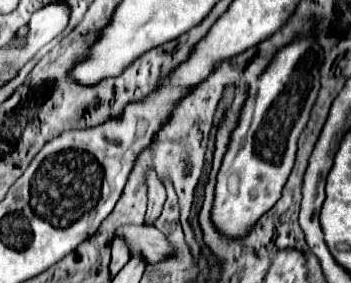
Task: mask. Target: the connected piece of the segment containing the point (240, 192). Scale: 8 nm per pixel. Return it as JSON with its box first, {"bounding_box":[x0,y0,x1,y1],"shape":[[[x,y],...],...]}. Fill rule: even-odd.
{"bounding_box":[212,38,322,238],"shape":[[[300,38],[282,48],[266,72],[252,84],[250,98],[240,114],[240,124],[232,134],[230,148],[218,172],[212,220],[224,234],[232,238],[244,236],[280,198],[282,186],[294,166],[298,136],[308,122],[318,94],[320,62],[322,50],[318,44],[312,38]],[[234,218],[238,226],[234,226]]]}

